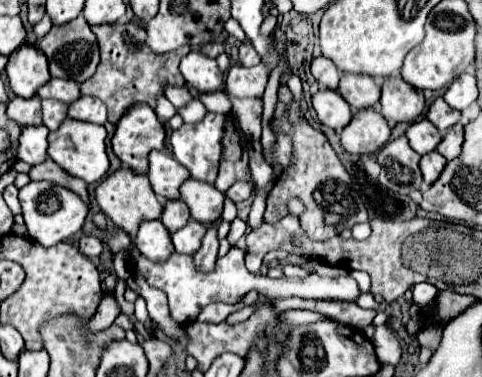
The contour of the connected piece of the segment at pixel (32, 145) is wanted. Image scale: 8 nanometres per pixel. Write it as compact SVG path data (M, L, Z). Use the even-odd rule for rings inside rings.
M44 125L40 127L24 127L20 135L20 145L18 145L18 159L36 165L44 163L48 159L48 129Z

